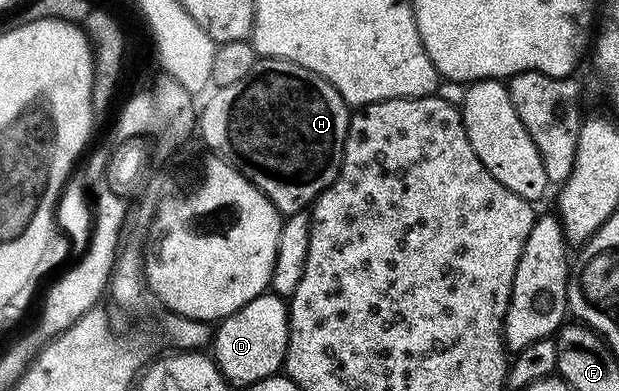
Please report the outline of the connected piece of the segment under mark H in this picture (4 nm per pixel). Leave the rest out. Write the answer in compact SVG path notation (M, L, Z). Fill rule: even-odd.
M262 58L252 66L252 74L213 94L197 113L197 135L202 135L203 142L217 159L227 160L252 186L260 189L283 217L307 211L318 195L336 182L342 169L342 151L352 108L332 82L296 62Z

